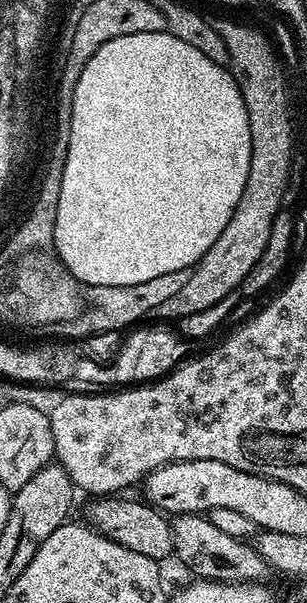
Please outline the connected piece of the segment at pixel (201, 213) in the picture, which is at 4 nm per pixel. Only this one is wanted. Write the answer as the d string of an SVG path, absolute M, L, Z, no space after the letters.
M168 30L164 32L144 32L143 34L127 34L123 38L111 38L111 42L103 42L95 54L83 66L83 70L77 79L77 85L73 91L73 105L71 106L70 122L70 144L67 150L66 165L63 167L62 189L59 190L58 212L55 214L55 220L51 225L52 247L55 249L55 256L61 260L65 268L75 278L89 283L91 286L135 286L136 283L150 281L161 274L168 274L172 271L183 270L184 268L192 269L197 261L205 255L205 251L217 241L219 234L227 226L227 222L233 217L233 211L237 209L239 198L243 194L243 186L247 186L247 174L251 163L251 126L247 122L247 106L243 102L243 94L237 85L237 79L233 77L232 71L225 64L216 64L203 50L195 50L195 46L187 46L179 38L175 38Z

